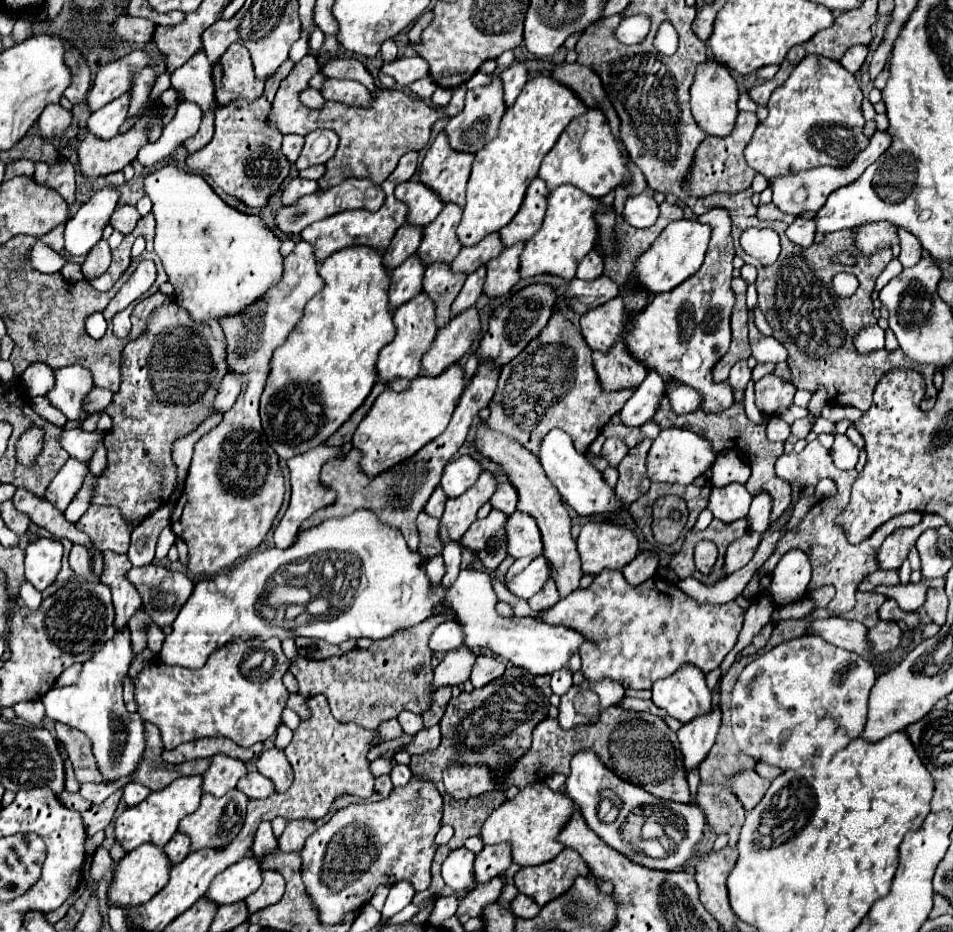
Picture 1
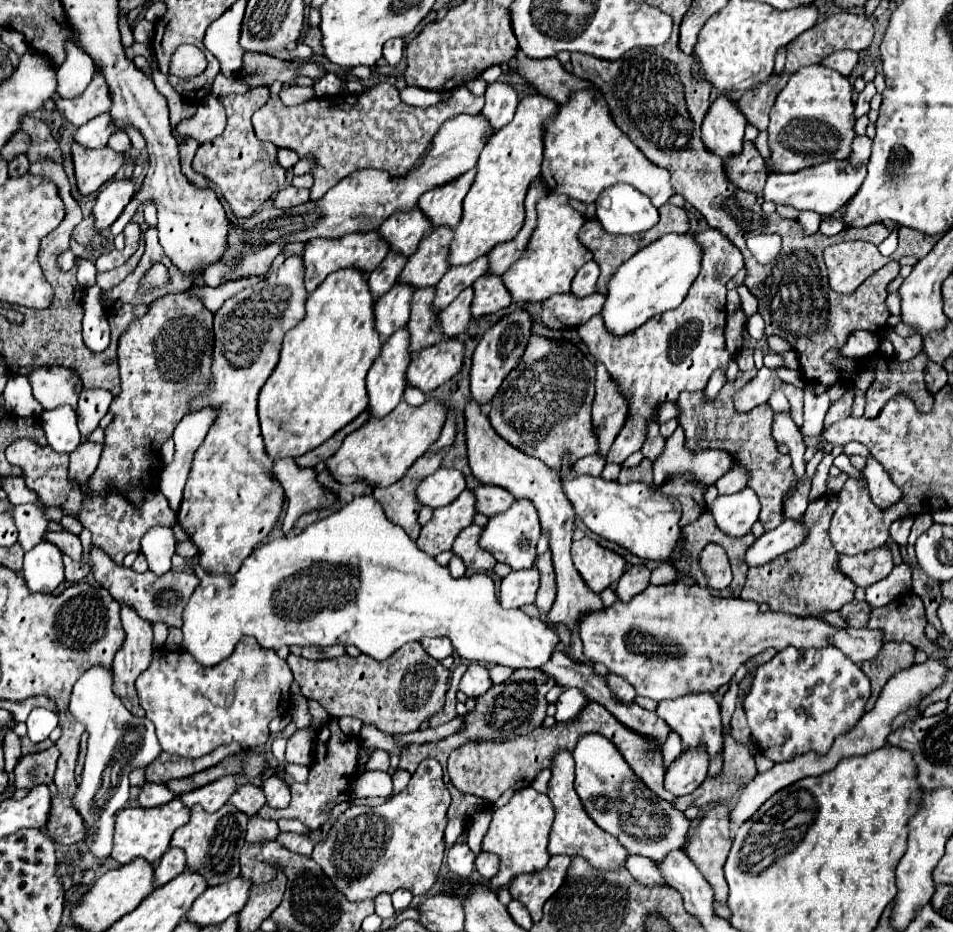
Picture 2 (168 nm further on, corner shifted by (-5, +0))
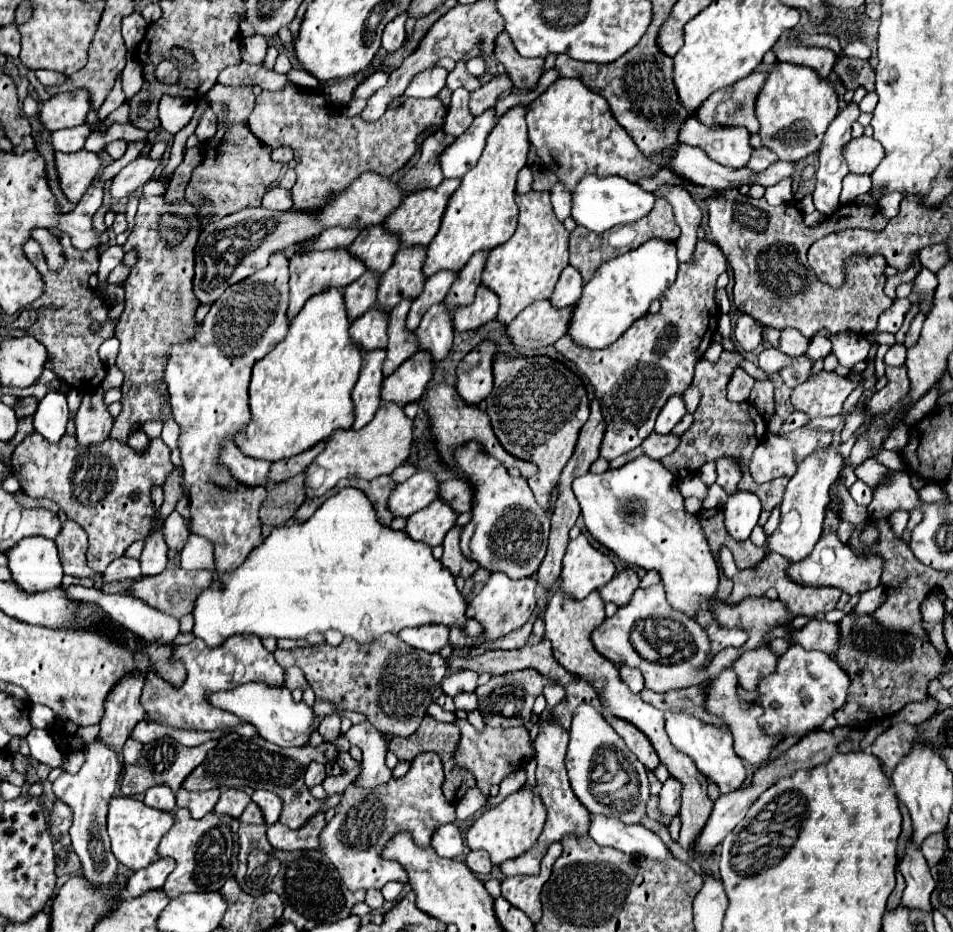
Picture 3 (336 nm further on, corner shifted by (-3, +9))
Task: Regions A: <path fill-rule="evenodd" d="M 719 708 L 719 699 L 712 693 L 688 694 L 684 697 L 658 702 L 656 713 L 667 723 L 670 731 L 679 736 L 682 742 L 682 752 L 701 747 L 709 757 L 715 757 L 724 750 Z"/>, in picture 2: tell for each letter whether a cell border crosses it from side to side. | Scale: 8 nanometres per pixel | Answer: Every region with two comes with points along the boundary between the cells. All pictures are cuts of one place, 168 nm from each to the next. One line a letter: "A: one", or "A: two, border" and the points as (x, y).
A: one

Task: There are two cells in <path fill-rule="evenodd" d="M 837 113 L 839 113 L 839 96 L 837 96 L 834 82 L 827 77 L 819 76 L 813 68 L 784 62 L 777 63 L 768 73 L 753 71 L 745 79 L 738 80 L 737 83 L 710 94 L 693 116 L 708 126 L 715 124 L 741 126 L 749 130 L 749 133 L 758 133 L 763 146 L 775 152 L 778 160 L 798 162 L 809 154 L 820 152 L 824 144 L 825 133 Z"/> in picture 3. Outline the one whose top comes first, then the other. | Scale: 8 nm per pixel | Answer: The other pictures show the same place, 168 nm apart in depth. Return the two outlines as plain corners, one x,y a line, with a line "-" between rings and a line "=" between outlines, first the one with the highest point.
777,63
756,102
759,136
763,146
777,154
778,160
798,162
809,154
820,152
824,136
839,113
839,96
834,82
821,77
816,70
800,64
=
753,71
745,79
710,94
693,116
708,126
741,126
749,133
759,133
756,102
767,78
768,73

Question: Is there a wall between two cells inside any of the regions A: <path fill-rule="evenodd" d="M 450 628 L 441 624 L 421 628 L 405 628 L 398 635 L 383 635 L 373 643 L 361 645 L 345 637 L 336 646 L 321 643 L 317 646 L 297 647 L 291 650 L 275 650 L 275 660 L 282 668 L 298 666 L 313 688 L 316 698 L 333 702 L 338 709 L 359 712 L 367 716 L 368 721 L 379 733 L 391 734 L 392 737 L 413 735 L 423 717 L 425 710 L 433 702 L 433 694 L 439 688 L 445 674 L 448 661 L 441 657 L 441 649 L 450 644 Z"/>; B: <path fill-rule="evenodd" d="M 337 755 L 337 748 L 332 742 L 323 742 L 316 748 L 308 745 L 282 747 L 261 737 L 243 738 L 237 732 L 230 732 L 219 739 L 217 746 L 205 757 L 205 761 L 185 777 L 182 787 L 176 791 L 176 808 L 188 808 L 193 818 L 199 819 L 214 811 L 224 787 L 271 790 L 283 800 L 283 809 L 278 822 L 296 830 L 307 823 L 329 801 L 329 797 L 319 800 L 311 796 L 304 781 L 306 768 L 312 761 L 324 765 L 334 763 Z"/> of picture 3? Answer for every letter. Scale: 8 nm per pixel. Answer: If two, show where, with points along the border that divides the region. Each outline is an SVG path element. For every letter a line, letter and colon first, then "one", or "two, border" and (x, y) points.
A: two, border (397, 637), (421, 650), (439, 653)
B: two, border (182, 787), (189, 790), (208, 789), (210, 787), (219, 787), (221, 789)

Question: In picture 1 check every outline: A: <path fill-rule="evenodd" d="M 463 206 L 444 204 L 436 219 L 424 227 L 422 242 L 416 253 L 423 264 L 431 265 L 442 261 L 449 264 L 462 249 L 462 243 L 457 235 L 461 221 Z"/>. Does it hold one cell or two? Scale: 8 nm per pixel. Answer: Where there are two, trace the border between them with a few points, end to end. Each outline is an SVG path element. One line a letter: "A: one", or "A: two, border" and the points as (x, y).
A: one

